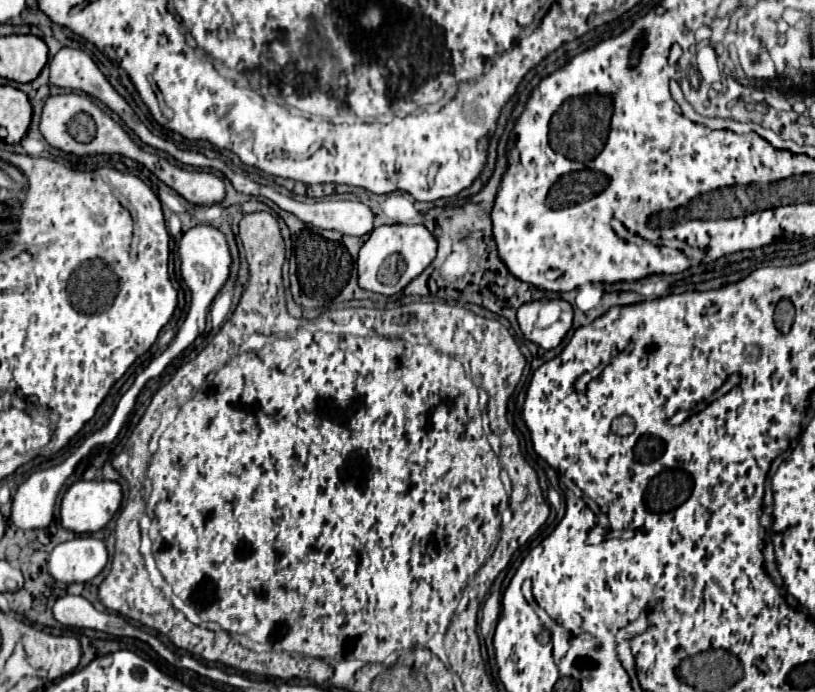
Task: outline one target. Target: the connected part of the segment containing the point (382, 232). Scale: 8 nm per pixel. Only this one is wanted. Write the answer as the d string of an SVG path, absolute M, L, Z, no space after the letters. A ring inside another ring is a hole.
M383 225L373 229L371 237L359 251L357 271L359 271L359 287L393 295L399 293L411 279L415 279L435 257L435 239L423 225Z

